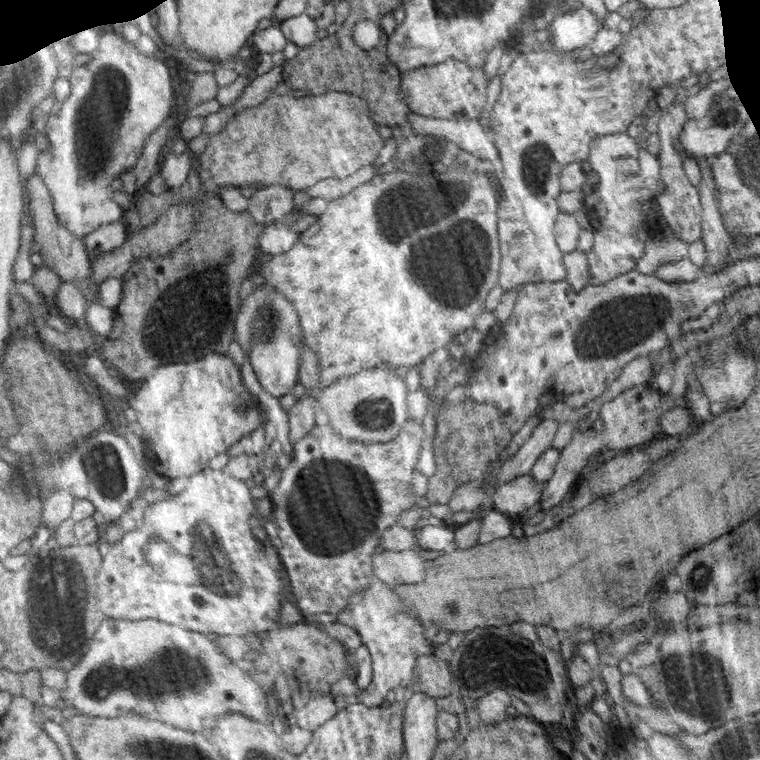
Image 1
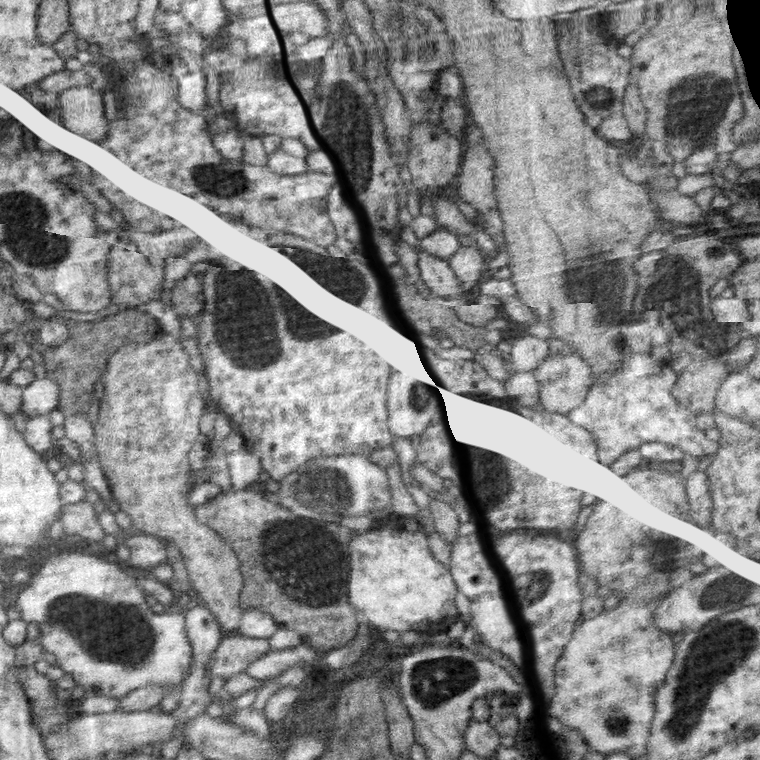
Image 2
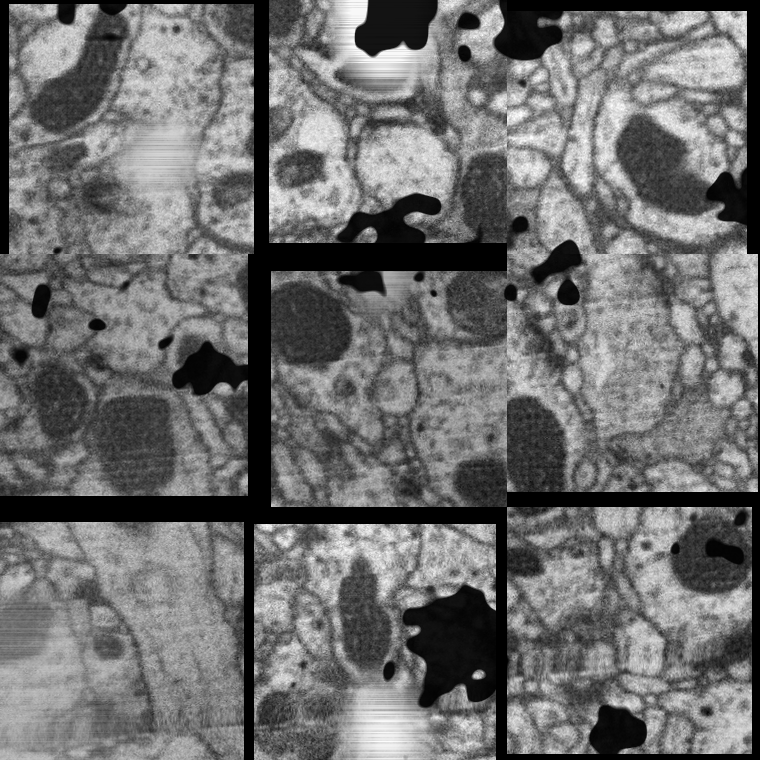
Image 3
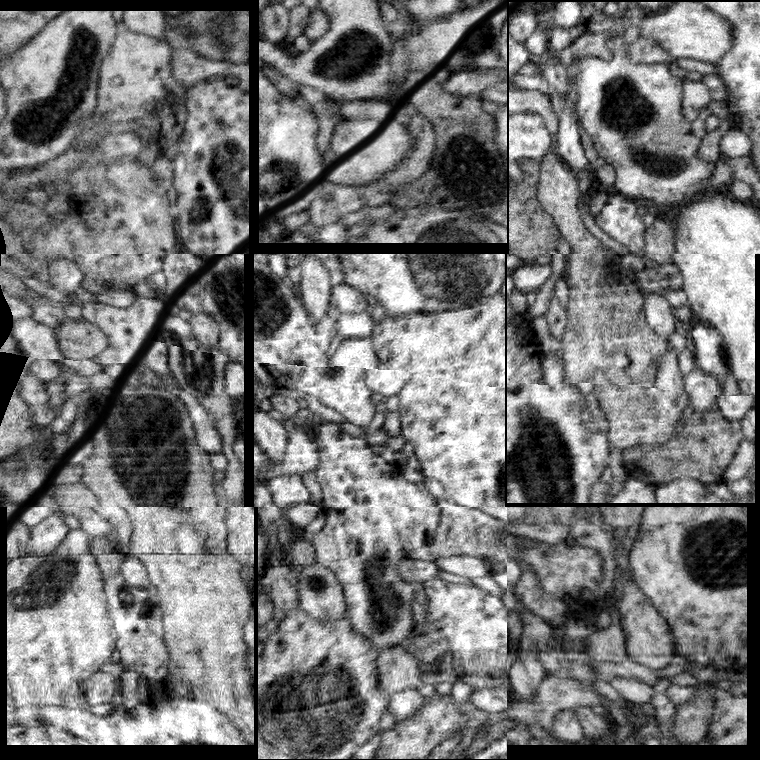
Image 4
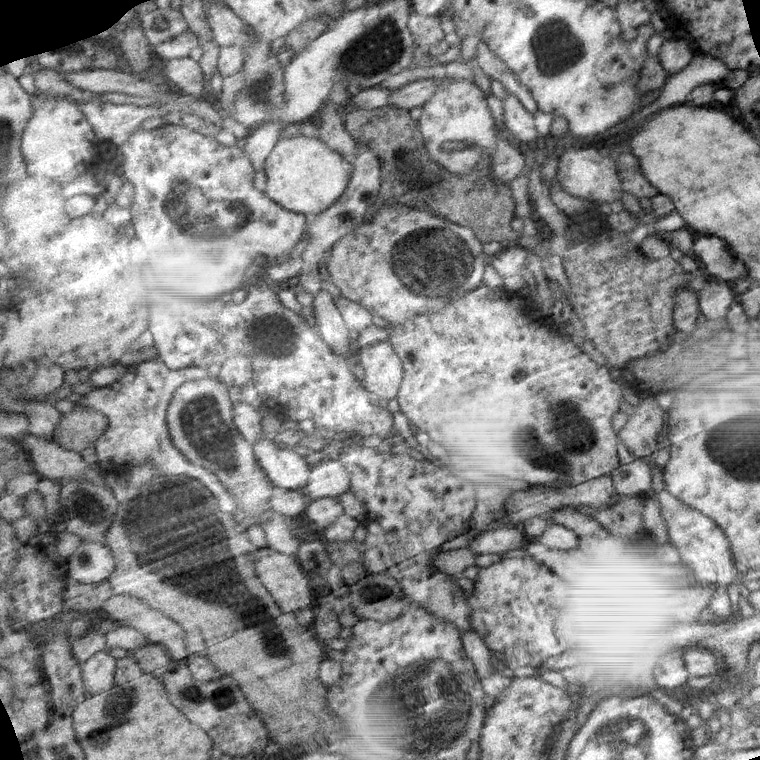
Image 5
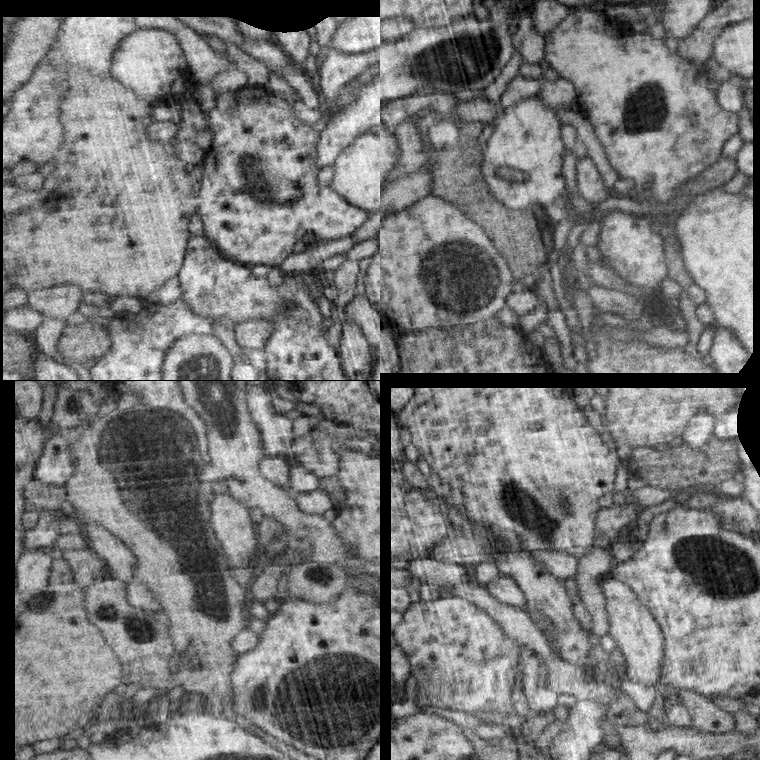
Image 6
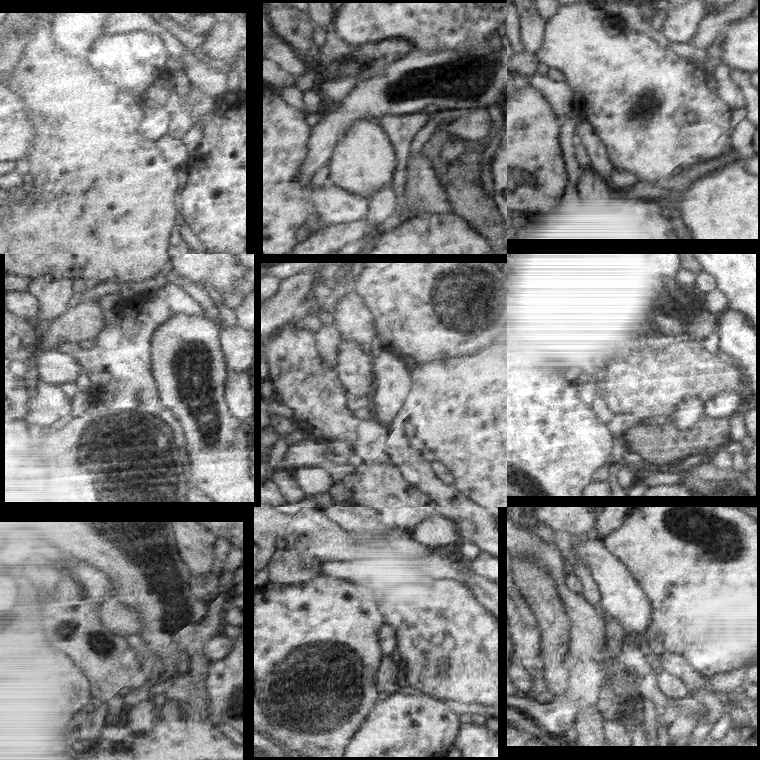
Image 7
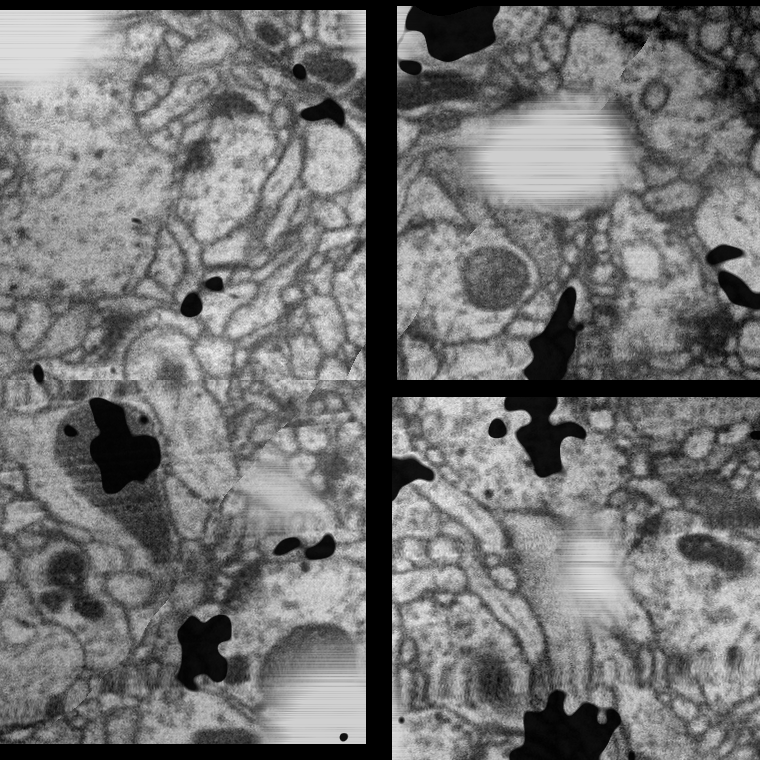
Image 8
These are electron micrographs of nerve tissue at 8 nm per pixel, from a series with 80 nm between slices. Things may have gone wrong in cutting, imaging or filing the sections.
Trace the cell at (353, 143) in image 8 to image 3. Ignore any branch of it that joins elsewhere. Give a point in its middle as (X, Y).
(414, 172)

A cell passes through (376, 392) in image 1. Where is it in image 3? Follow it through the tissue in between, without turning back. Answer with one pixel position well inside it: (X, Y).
(396, 391)

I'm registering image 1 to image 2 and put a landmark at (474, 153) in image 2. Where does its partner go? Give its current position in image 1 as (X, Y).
(634, 464)

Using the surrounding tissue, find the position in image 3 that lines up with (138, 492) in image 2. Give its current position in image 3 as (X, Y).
(638, 285)

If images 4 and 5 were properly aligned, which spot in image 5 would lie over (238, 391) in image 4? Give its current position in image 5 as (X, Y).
(254, 439)

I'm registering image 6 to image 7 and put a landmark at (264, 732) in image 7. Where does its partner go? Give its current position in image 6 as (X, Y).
(279, 743)

